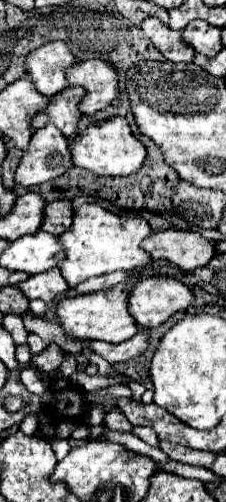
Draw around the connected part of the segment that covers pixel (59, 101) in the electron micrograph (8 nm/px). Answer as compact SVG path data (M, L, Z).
M70 86L62 92L58 92L50 106L40 112L38 116L34 116L32 120L32 128L38 130L42 126L46 126L48 122L54 124L64 136L72 138L78 132L78 122L82 118L82 112L78 108L78 104L82 102L82 96L86 94L86 90L82 90L80 86Z

